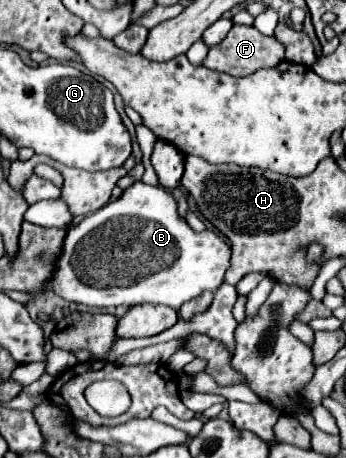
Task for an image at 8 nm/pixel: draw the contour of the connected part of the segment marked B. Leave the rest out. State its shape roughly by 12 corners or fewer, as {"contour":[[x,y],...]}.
{"contour":[[135,182],[67,228],[45,290],[179,310],[231,248]]}

